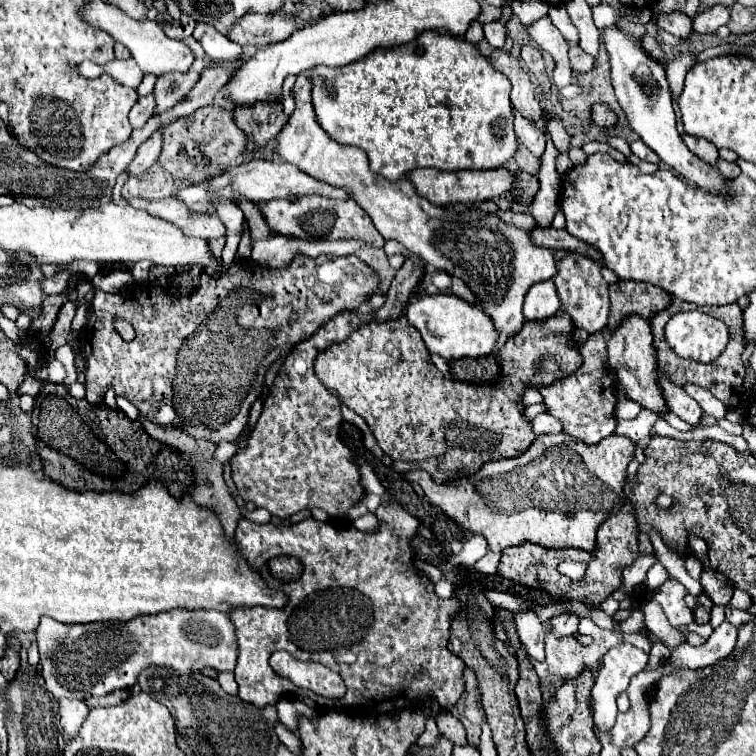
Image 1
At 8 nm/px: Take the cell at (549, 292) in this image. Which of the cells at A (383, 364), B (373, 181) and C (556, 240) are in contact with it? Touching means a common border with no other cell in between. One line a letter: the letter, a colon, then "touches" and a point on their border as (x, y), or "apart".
A: touches (543, 318)
B: touches (527, 292)
C: apart

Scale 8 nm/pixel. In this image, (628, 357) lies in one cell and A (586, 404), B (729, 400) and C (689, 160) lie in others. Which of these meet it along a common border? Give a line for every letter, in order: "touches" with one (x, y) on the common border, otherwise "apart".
A: touches (607, 363)
B: touches (653, 345)
C: apart

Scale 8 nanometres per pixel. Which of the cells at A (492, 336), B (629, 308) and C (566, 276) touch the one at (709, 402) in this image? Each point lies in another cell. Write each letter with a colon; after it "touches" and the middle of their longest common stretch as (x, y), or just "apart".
A: apart
B: apart
C: apart

